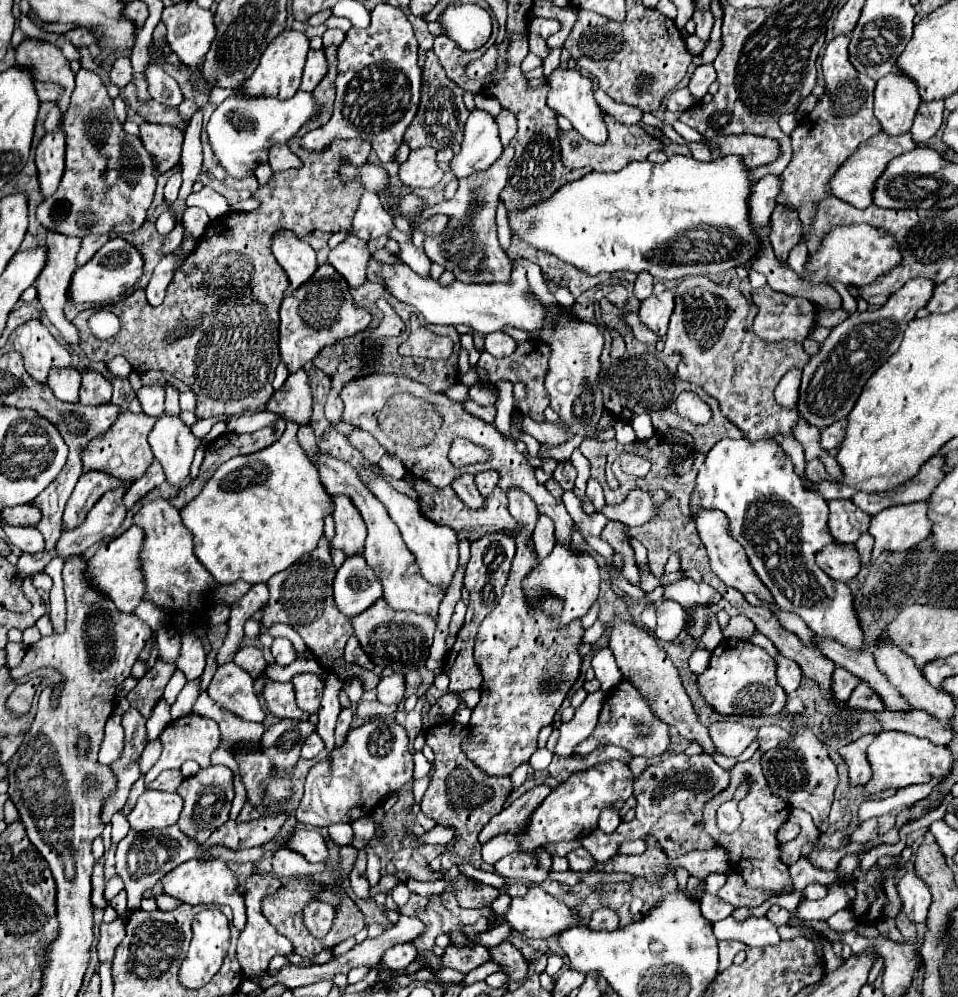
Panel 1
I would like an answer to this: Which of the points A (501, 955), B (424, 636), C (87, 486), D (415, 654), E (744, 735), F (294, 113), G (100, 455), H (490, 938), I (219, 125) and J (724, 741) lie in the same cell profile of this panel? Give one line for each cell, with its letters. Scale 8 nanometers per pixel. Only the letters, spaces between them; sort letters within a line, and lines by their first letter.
A
B D
C
E J
F I
G
H

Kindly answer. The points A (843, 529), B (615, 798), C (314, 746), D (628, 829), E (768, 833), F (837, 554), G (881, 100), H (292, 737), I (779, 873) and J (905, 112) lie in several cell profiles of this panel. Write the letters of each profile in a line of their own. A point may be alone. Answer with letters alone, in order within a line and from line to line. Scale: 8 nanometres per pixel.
A
B
C
D
E I
F
G J
H

